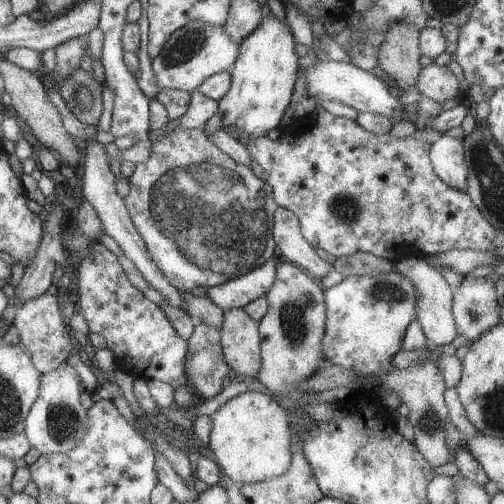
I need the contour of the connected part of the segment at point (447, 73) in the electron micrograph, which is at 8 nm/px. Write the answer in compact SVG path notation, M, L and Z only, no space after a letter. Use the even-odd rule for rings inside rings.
M433 62L428 67L422 67L416 88L423 97L443 103L458 96L463 85L446 65L440 66Z

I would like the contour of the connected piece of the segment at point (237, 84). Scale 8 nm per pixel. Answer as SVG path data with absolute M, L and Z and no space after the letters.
M273 14L263 16L260 24L242 42L239 42L238 58L230 68L232 77L230 90L224 98L219 100L219 113L223 116L224 128L234 138L238 138L240 135L248 135L252 138L261 137L269 130L278 128L286 108L290 106L294 82L296 82L296 74L298 74L299 56L294 49L296 44L294 34L287 21L283 21Z

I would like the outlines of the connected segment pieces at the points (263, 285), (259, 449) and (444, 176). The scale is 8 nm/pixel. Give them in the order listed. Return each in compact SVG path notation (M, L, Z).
M268 259L262 266L230 279L221 285L207 289L206 296L213 300L218 308L242 309L249 302L264 297L274 284L277 266L274 259Z
M255 392L239 394L226 404L218 407L210 416L212 430L209 444L222 472L226 473L239 488L243 484L262 482L263 480L282 476L293 462L293 430L289 412L282 408L269 395Z
M444 133L440 140L431 144L430 158L435 173L448 186L466 192L469 170L465 146L460 144L460 140Z

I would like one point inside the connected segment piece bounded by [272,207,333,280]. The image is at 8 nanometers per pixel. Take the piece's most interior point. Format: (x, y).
(291, 246)

